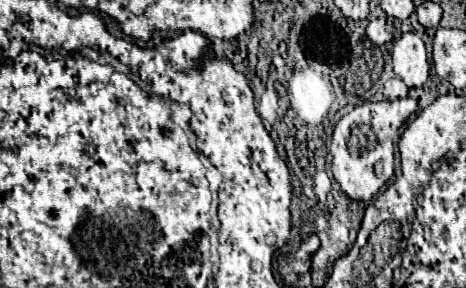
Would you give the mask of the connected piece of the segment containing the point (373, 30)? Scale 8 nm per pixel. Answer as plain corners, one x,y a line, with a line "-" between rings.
372,18
366,26
366,36
374,44
382,46
394,38
394,24
388,18

